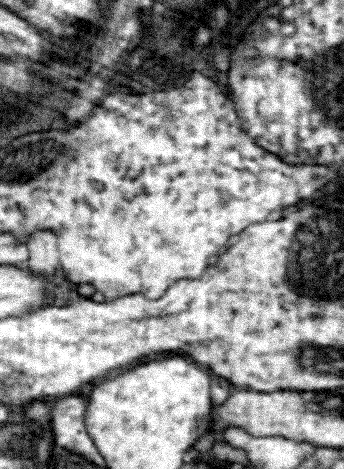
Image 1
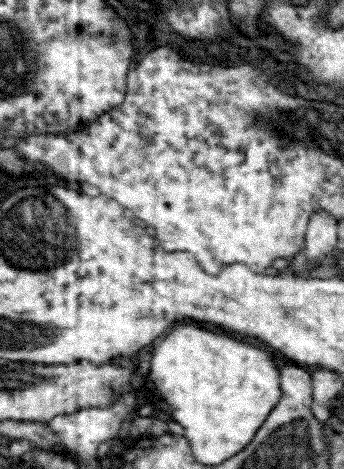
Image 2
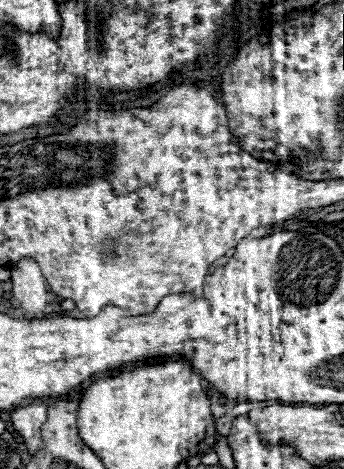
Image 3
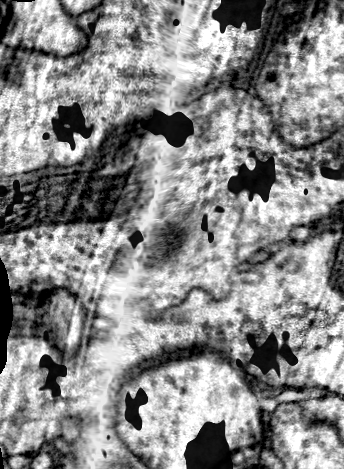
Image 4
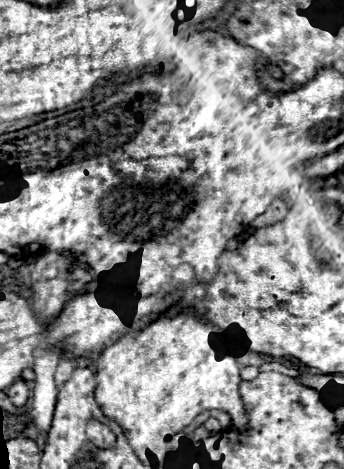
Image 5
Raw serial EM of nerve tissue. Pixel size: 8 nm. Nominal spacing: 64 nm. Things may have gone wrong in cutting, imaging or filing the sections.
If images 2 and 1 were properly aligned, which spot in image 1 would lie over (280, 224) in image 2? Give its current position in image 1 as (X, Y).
(83, 251)

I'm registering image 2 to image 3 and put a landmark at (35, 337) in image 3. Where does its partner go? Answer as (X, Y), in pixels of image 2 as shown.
(317, 298)

